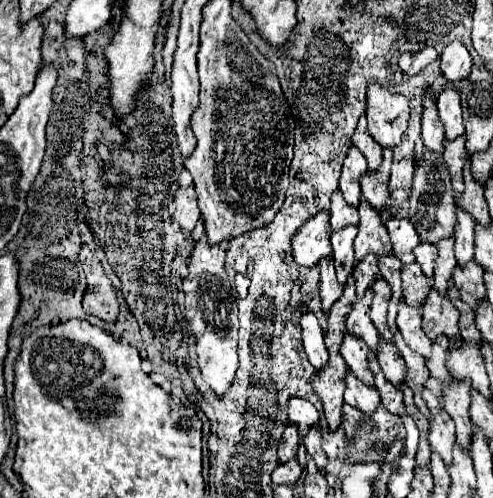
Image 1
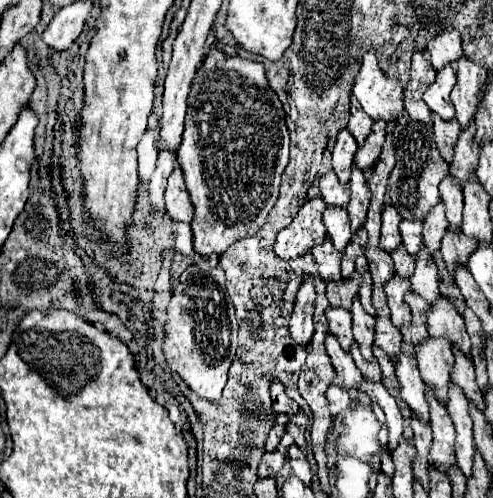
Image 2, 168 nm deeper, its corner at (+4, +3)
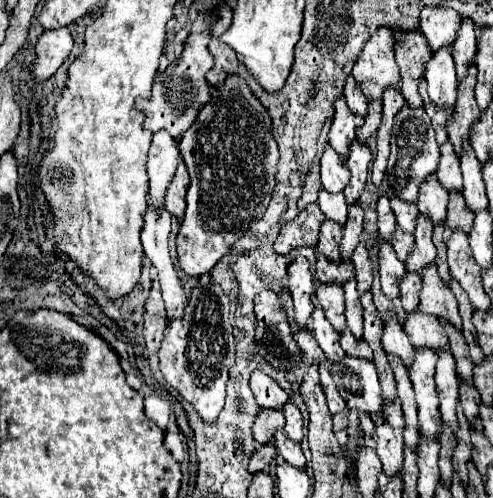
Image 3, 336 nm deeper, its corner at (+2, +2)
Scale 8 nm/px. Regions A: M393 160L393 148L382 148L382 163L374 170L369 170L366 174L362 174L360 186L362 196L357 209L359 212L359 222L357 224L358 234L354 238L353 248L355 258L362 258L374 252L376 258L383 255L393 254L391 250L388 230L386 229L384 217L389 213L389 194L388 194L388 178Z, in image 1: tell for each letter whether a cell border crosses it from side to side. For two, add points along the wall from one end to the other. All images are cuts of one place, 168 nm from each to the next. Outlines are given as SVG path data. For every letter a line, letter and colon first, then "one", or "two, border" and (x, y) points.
A: two, border (362, 196), (373, 206), (383, 217)

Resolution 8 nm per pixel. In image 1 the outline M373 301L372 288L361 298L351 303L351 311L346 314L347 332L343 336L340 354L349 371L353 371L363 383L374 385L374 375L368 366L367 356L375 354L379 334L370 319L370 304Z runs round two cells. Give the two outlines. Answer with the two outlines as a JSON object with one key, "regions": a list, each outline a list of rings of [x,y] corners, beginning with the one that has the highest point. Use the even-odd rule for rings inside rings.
{"regions":[[[[372,288],[367,289],[361,298],[356,298],[351,303],[351,311],[346,314],[345,326],[347,332],[357,335],[370,347],[371,354],[375,354],[379,334],[370,319],[370,304],[373,301]]],[[[346,332],[343,336],[340,354],[349,371],[353,371],[363,383],[374,385],[374,375],[368,366],[367,356],[371,354],[370,347],[357,335]]]]}

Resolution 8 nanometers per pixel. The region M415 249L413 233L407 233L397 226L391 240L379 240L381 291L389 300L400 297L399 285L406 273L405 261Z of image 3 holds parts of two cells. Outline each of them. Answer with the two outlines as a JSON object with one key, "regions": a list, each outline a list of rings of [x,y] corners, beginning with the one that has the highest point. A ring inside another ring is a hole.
{"regions":[[[[397,226],[395,233],[392,234],[390,244],[393,247],[393,252],[396,252],[396,256],[400,261],[405,262],[412,249],[415,249],[415,242],[413,233],[407,233]]],[[[379,240],[379,259],[380,259],[380,280],[381,291],[389,300],[396,300],[400,297],[399,285],[402,277],[406,273],[406,264],[400,261],[393,252],[390,240]]]]}

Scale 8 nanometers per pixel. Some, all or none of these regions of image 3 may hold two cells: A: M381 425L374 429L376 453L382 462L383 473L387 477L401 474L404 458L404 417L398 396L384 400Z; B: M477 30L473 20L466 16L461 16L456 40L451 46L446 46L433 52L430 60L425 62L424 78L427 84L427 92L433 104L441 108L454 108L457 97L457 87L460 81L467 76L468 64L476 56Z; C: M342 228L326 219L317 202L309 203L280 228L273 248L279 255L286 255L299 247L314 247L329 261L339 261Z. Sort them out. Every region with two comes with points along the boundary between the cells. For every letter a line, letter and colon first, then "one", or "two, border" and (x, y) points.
A: one
B: two, border (451, 46), (450, 52), (455, 75), (459, 81)
C: two, border (326, 219), (319, 226), (315, 248)

